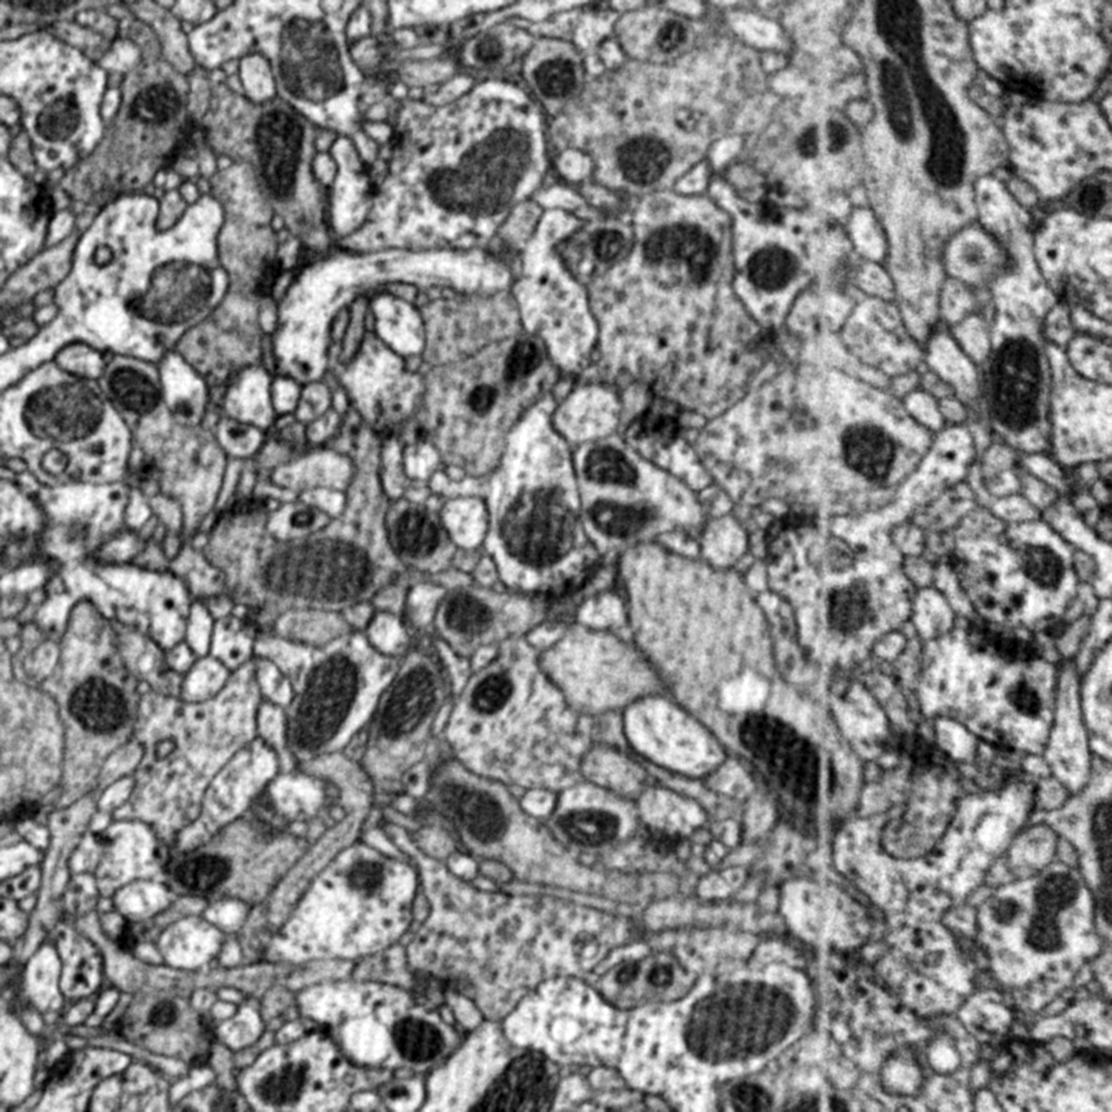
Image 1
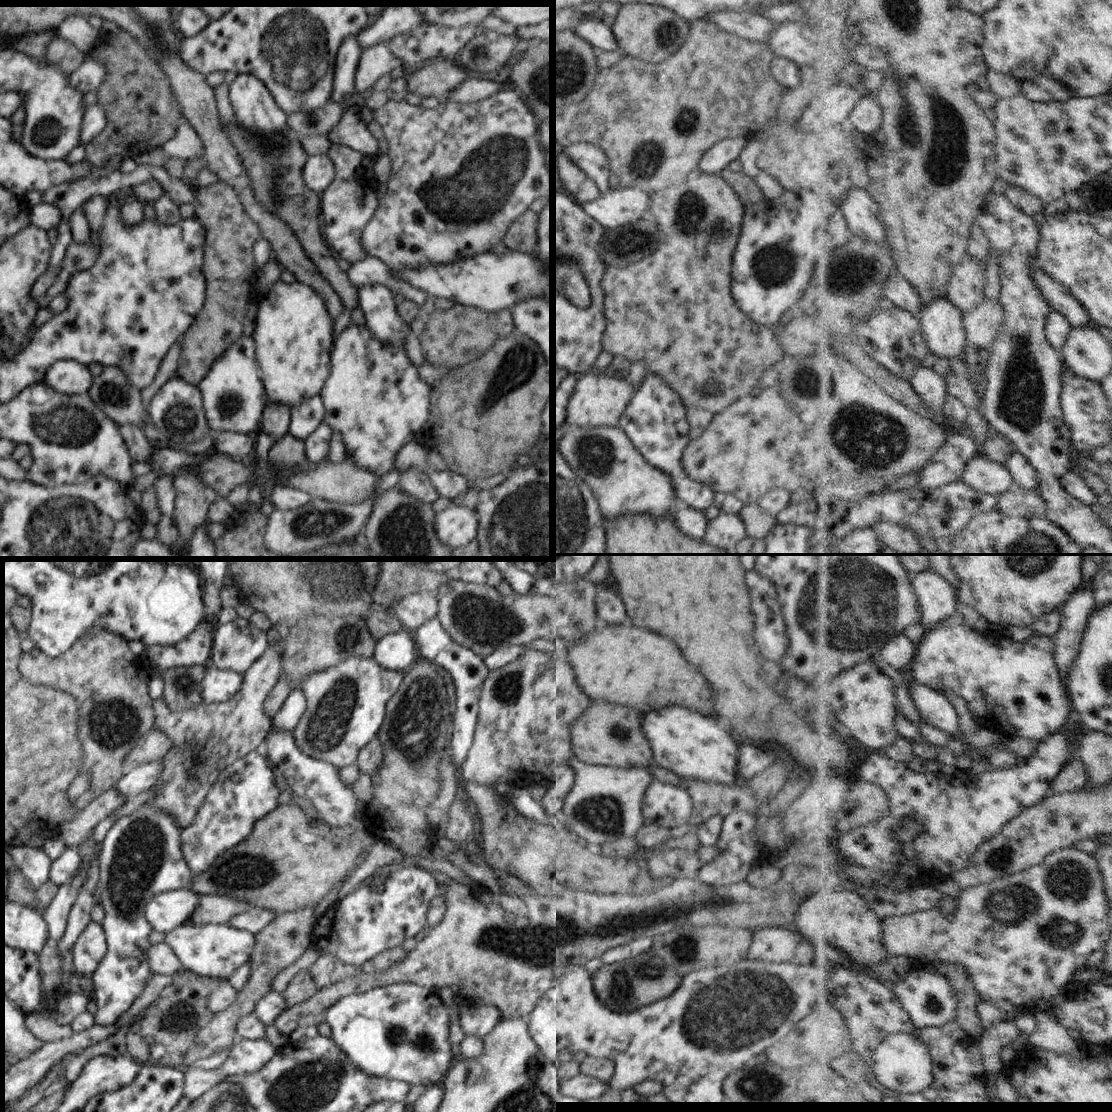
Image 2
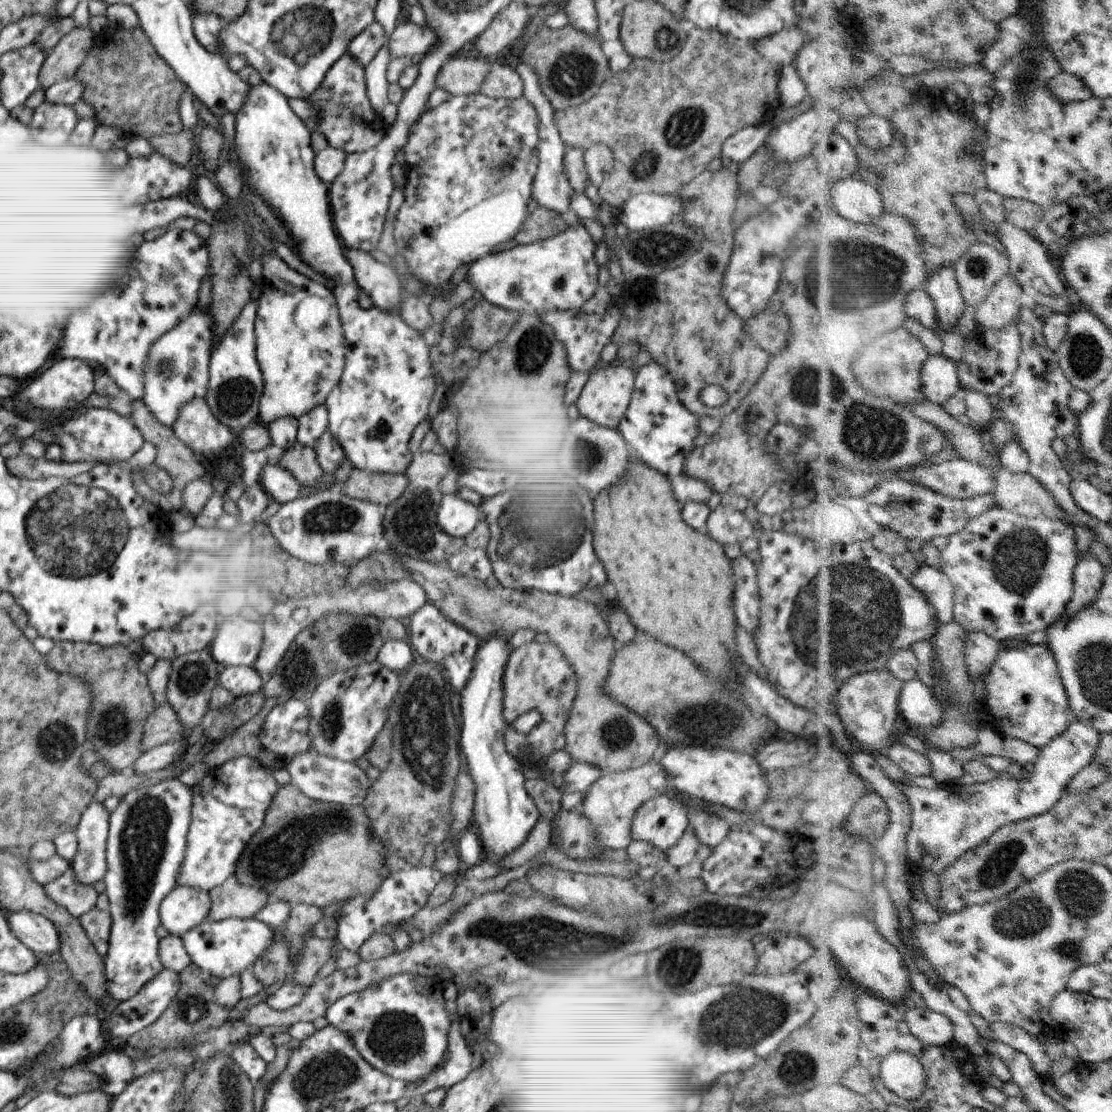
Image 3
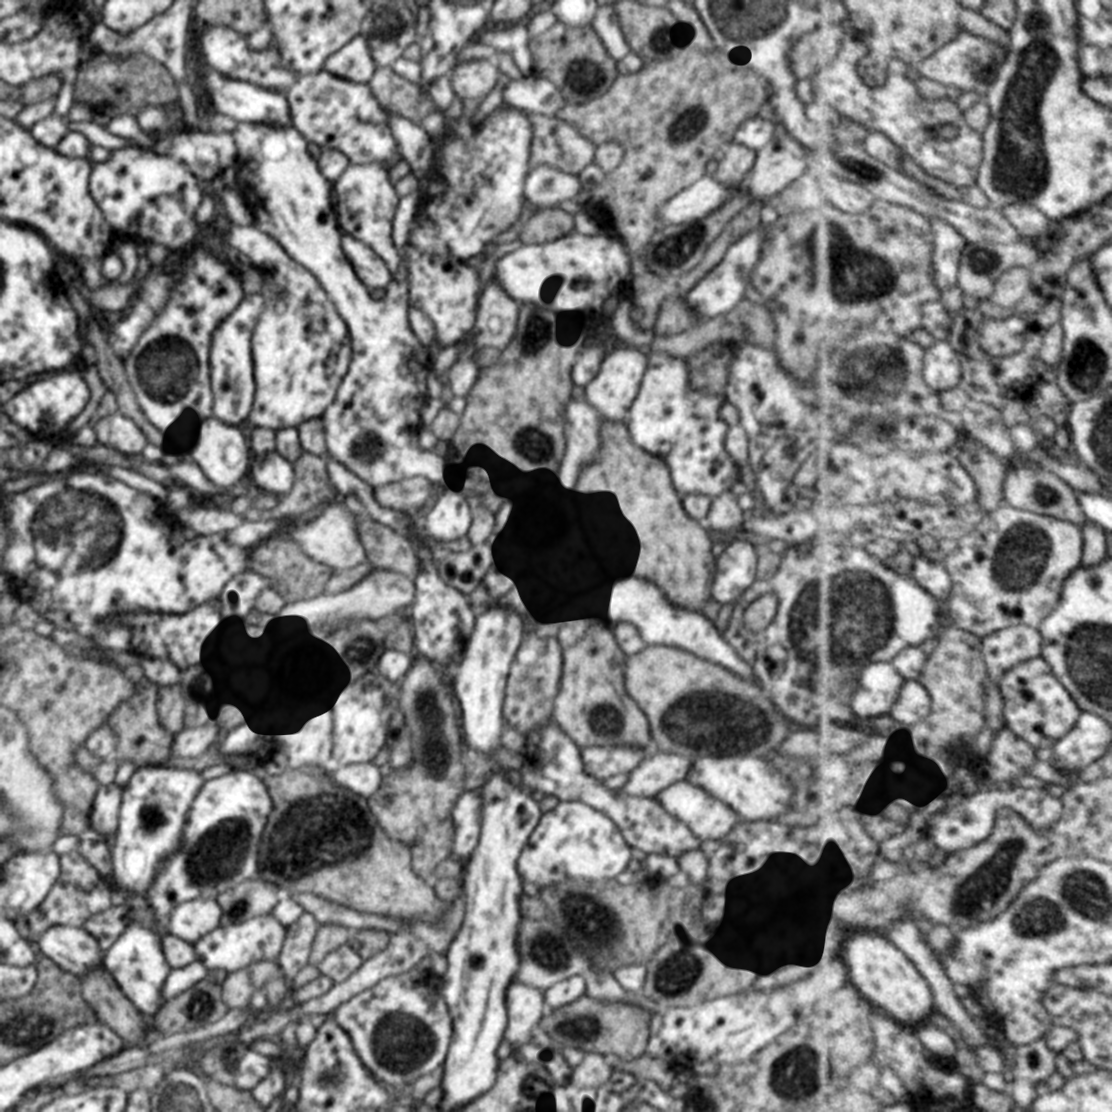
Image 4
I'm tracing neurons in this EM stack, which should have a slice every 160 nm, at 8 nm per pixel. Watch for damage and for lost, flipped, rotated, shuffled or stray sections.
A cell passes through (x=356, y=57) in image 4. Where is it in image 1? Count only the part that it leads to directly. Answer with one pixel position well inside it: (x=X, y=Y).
(x=415, y=1)

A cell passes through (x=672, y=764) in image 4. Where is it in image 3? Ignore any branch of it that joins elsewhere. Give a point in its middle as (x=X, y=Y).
(x=610, y=806)

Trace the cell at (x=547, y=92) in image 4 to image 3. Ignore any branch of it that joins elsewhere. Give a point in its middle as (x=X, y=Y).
(x=503, y=83)

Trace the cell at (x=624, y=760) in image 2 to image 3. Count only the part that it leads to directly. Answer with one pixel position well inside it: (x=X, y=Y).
(x=599, y=731)

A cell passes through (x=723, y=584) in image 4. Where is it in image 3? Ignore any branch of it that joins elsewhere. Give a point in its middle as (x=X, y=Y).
(x=747, y=608)

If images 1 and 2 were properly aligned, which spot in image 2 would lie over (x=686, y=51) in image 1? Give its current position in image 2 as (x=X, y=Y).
(x=686, y=48)

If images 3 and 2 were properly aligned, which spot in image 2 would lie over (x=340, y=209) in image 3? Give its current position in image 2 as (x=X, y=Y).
(x=333, y=215)

